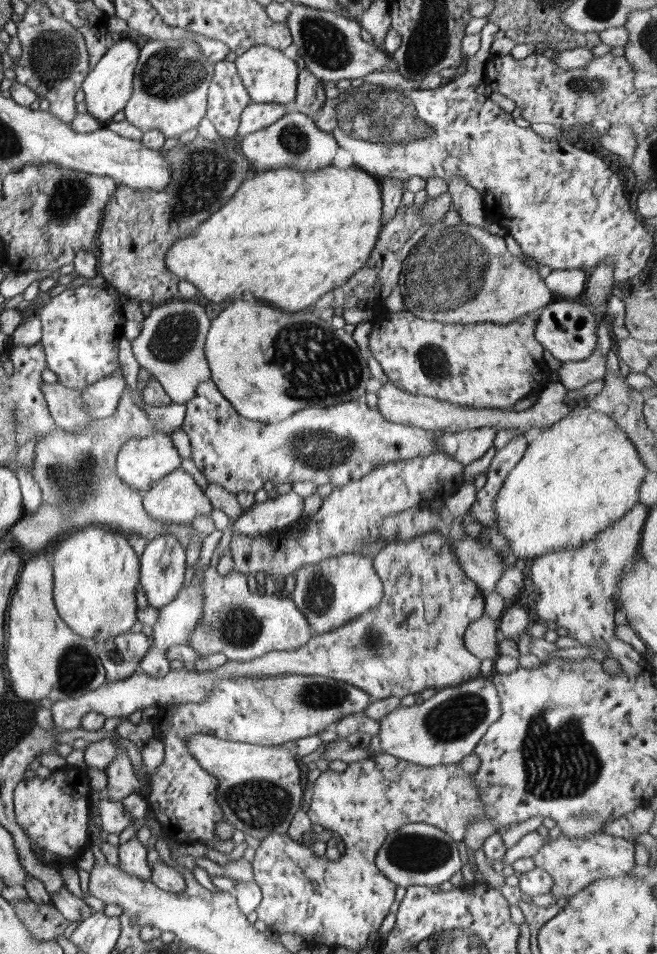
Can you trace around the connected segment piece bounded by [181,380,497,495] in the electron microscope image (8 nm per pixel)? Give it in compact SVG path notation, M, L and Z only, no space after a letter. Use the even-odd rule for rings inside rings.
M212 380L201 382L196 389L196 396L185 405L187 409L181 428L188 434L191 442L191 459L207 478L211 487L220 486L235 495L242 491L255 493L262 488L263 484L266 484L267 480L272 481L274 485L310 480L317 486L326 483L332 484L333 488L341 487L350 481L361 479L379 464L427 455L436 449L448 453L466 466L482 458L492 449L497 435L494 428L476 428L434 437L432 431L424 431L422 428L408 427L384 419L381 412L377 408L368 407L363 398L326 408L308 407L296 410L291 414L292 416L284 418L281 422L258 424L258 420L242 420L242 416L238 416L238 411Z

